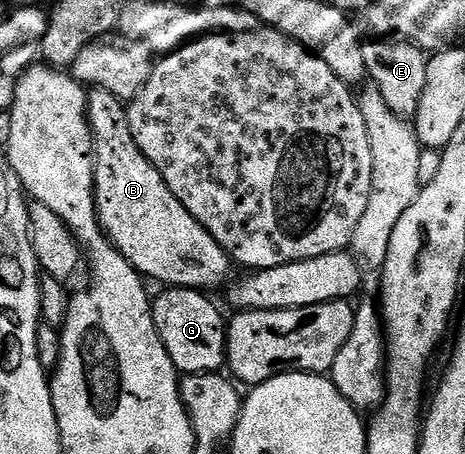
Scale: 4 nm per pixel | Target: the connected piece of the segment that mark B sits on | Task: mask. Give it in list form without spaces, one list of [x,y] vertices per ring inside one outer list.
[[[92,90],[87,96],[87,127],[91,130],[91,149],[95,160],[95,212],[103,234],[112,246],[144,280],[156,279],[163,283],[159,285],[164,288],[190,287],[193,291],[203,291],[207,287],[222,288],[232,278],[231,258],[187,212],[185,205],[173,197],[161,173],[145,158],[141,149],[137,149],[137,141],[133,141],[133,133],[129,129],[124,100],[113,97],[113,93]]]

